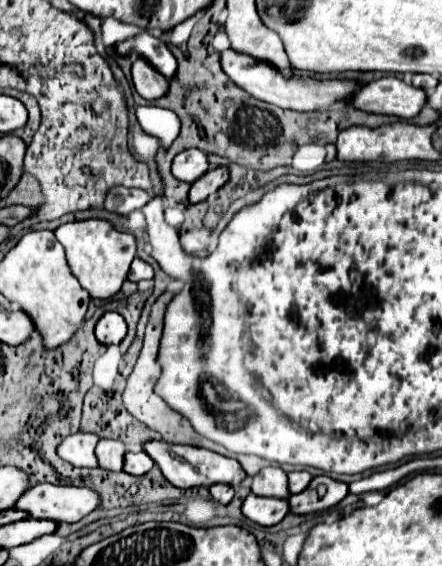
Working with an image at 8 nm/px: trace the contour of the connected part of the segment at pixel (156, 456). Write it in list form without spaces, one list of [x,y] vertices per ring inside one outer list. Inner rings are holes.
[[[150,441],[144,445],[144,451],[158,463],[162,469],[164,477],[180,489],[190,489],[190,487],[200,487],[200,485],[216,485],[216,483],[226,483],[226,485],[240,485],[246,479],[244,469],[236,459],[222,457],[218,453],[212,453],[208,449],[198,449],[198,447],[188,447],[188,445],[170,445],[164,441]]]

